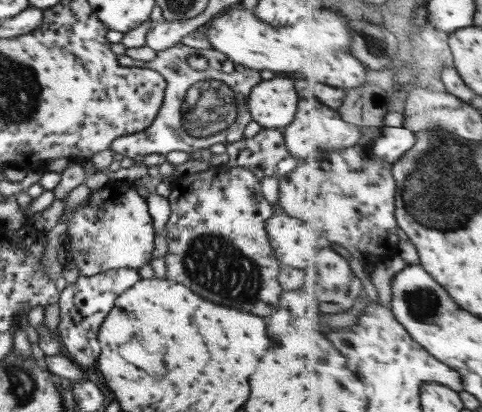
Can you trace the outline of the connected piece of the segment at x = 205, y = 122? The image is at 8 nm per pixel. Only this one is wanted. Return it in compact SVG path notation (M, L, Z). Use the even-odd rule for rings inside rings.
M175 43L168 49L155 53L153 60L144 62L134 60L124 55L117 56L120 67L148 68L162 75L166 83L161 107L151 124L143 131L121 136L112 141L109 150L120 153L123 157L133 158L135 155L148 155L159 153L165 155L171 151L182 151L188 154L192 151L209 148L213 144L230 144L243 138L243 129L246 121L236 121L235 95L242 93L244 99L248 97L252 85L260 81L256 71L244 71L244 87L242 75L238 81L238 65L226 61L222 52L210 49L194 49L182 43ZM191 54L201 55L206 58L208 66L203 71L194 71L186 64L184 56ZM230 87L230 89L228 89Z

